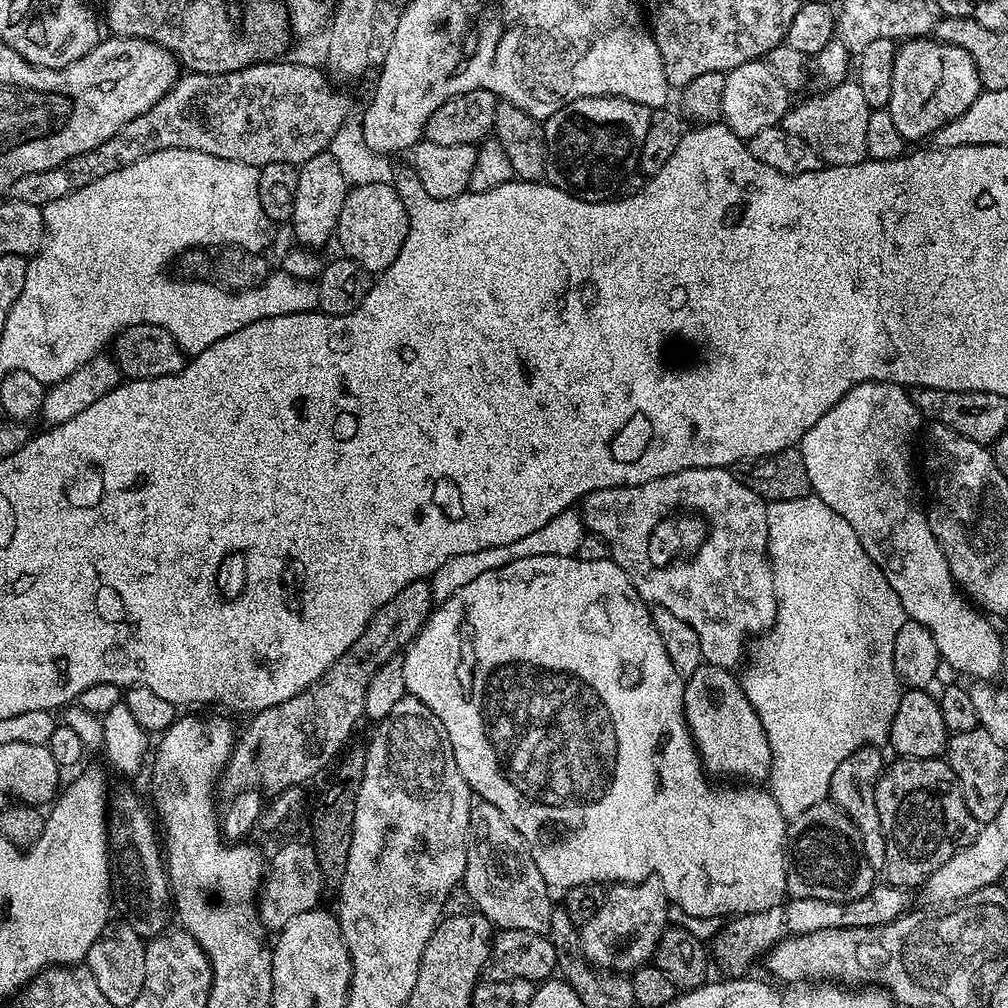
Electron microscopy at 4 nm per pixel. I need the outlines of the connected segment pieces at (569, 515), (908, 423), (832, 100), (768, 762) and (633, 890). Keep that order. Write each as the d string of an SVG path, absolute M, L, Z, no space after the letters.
M569 510L558 514L558 518L550 518L542 530L534 530L534 534L526 534L526 538L518 538L518 542L506 546L494 546L486 550L478 550L474 554L458 554L450 558L430 577L432 585L432 599L443 602L451 598L466 582L474 582L480 574L486 574L488 570L501 568L518 558L530 558L531 556L574 556L578 546L582 543L586 529L584 517L579 511Z
M867 380L861 384L854 385L833 408L826 410L826 414L822 418L818 418L818 422L814 422L814 426L810 426L810 430L806 430L806 434L800 440L798 450L802 454L802 462L806 462L809 489L818 499L826 502L826 506L830 506L830 510L834 510L834 514L838 514L842 518L846 518L846 522L850 522L850 530L854 530L854 534L858 534L858 542L862 542L862 550L866 550L866 554L870 554L873 562L884 572L886 582L890 582L894 594L898 594L898 598L904 607L905 617L911 623L913 620L914 623L921 624L932 635L931 643L940 652L941 661L947 667L949 664L950 667L957 668L960 672L969 672L970 675L976 676L972 678L975 678L977 681L992 682L1001 675L1003 652L1006 649L1005 645L1003 643L1000 644L999 634L992 629L991 622L993 623L993 621L983 611L977 610L972 601L956 585L956 579L950 574L950 566L946 562L946 554L942 554L942 546L938 546L938 538L934 538L934 534L930 530L925 509L921 505L919 508L916 505L915 498L912 497L912 452L908 449L908 443L911 442L912 435L919 430L920 423L922 423L920 411L914 406L907 387L891 384L890 382Z
M855 82L834 84L825 92L800 105L789 107L782 126L790 134L800 136L814 154L818 154L825 165L850 166L860 164L868 155L866 150L866 122L870 111L865 96Z
M700 663L698 670L694 670L694 674L684 681L684 717L688 729L692 731L692 741L700 754L700 762L713 777L723 772L741 772L748 779L745 781L764 782L772 775L772 751L766 730L762 730L762 722L758 722L758 714L754 706L750 706L744 687L733 669Z
M655 878L636 884L614 884L607 889L600 909L580 928L582 950L592 967L606 972L631 974L656 955L656 948L669 926L670 901L664 884Z

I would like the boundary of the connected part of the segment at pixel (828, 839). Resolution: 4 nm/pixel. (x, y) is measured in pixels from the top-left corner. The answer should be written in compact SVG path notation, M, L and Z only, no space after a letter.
M825 802L810 806L786 828L786 859L788 861L788 896L798 898L822 898L826 902L850 902L868 895L878 880L877 869L870 866L864 853L860 831L836 804Z

